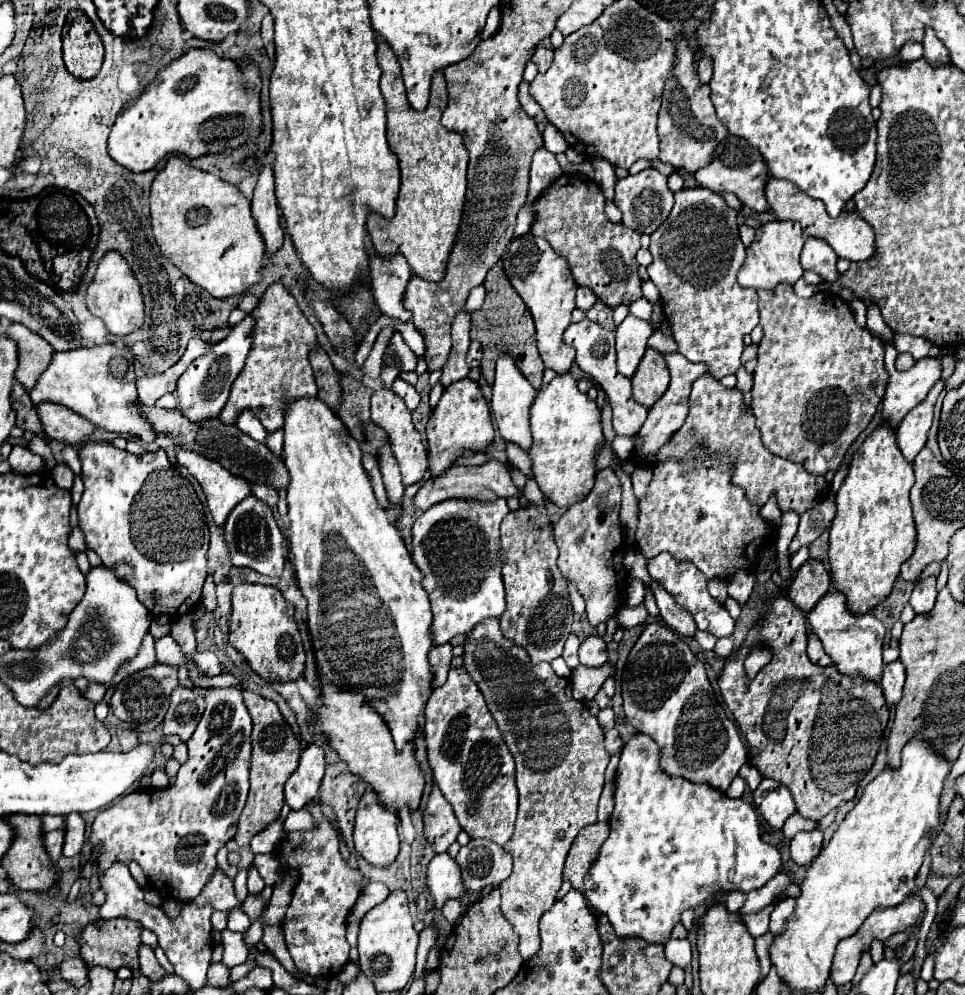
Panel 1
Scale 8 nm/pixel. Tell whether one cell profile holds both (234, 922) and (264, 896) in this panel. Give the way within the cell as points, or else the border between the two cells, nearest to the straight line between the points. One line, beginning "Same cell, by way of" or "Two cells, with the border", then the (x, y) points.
Two cells, with the border (241, 907), (241, 909), (248, 915), (251, 922)

